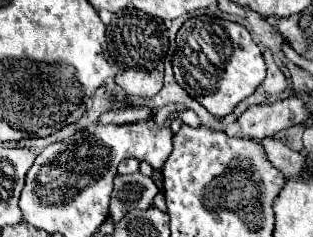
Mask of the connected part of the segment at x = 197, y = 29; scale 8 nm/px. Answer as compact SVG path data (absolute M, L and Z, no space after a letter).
M215 16L189 18L179 28L175 44L173 72L177 84L181 84L181 88L185 88L217 118L229 114L265 80L267 66L261 48L253 42L249 30L237 22Z

